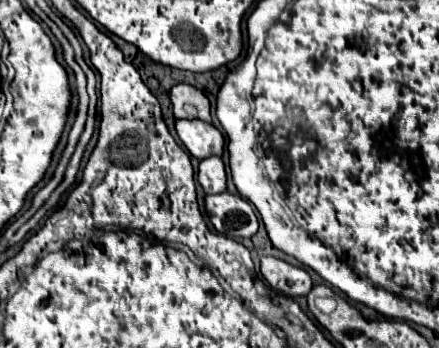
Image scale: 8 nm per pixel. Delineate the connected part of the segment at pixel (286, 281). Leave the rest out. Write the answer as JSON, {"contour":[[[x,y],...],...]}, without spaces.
{"contour":[[[263,256],[260,260],[260,272],[270,288],[284,296],[304,296],[312,290],[310,274],[304,268],[296,268],[282,259]]]}

